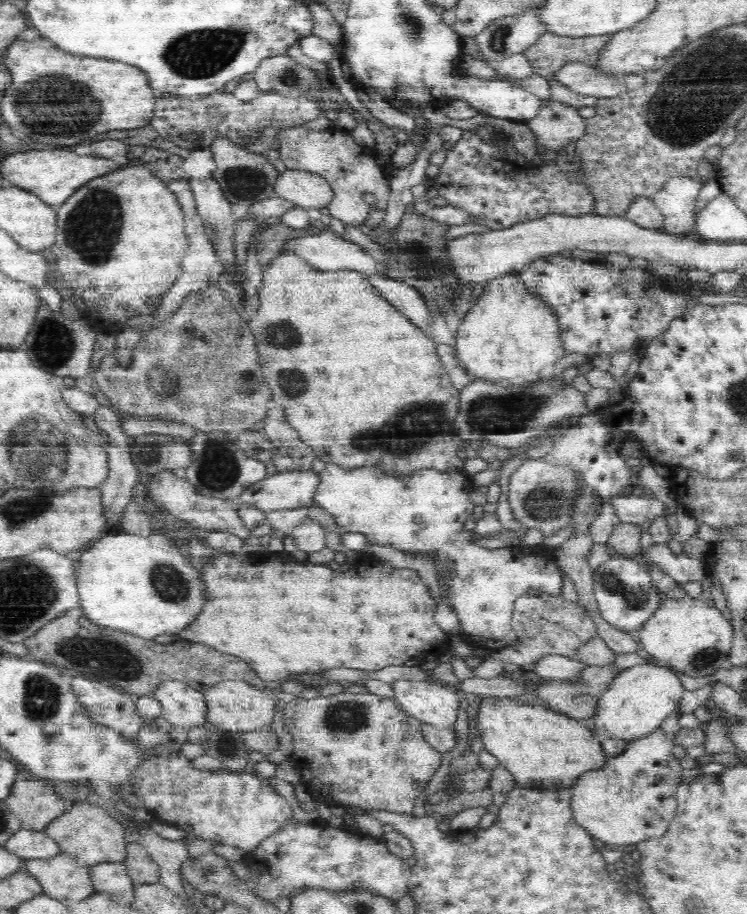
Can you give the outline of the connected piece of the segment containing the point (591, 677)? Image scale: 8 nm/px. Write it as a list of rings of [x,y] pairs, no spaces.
[[[615,664],[608,666],[584,666],[584,670],[578,676],[578,682],[562,682],[553,678],[541,679],[533,693],[538,698],[538,704],[562,713],[567,717],[578,719],[584,723],[590,720],[595,713],[599,696],[609,687],[609,684],[618,676],[620,669]]]

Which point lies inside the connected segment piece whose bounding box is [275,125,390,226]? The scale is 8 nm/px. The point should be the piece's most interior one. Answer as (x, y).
(359, 184)

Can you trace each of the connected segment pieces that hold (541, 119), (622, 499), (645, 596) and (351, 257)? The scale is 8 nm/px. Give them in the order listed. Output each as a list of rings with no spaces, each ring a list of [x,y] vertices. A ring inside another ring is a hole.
[[[553,99],[543,101],[540,112],[526,123],[534,133],[537,148],[546,154],[563,152],[567,144],[580,140],[585,132],[584,117],[580,116],[576,108]]]
[[[624,492],[610,497],[608,503],[614,507],[621,522],[628,524],[641,525],[643,522],[654,522],[656,518],[667,516],[664,503],[648,494],[636,496]]]
[[[618,556],[600,564],[593,571],[593,591],[602,618],[612,627],[633,633],[654,614],[664,600],[641,557]]]
[[[333,232],[305,234],[297,239],[288,239],[283,251],[292,251],[320,271],[352,270],[364,276],[376,274],[378,264],[372,256],[356,243]]]

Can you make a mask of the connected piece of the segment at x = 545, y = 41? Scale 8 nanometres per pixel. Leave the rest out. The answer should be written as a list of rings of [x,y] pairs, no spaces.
[[[544,33],[531,47],[524,50],[524,56],[536,74],[551,80],[564,64],[582,62],[595,66],[600,52],[613,34],[598,36],[556,36]]]

